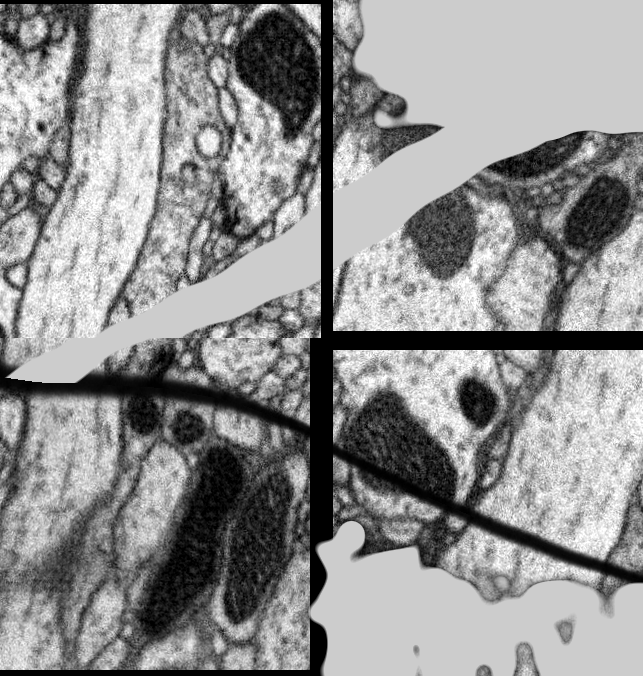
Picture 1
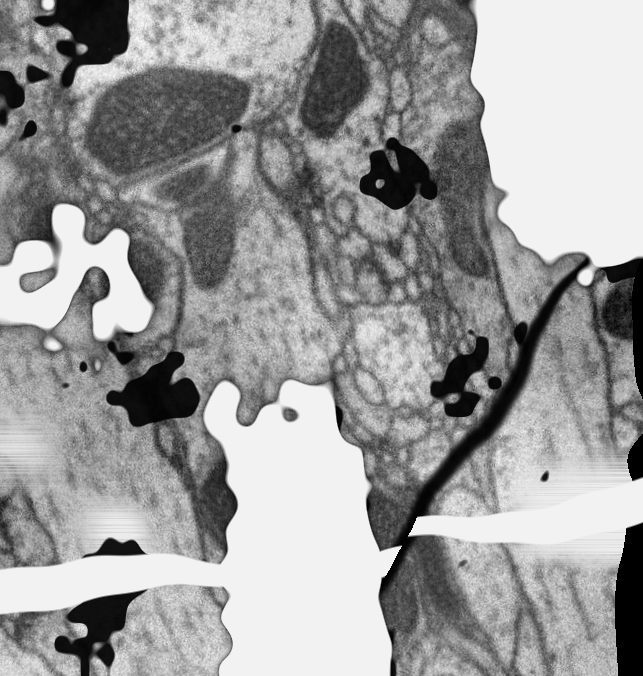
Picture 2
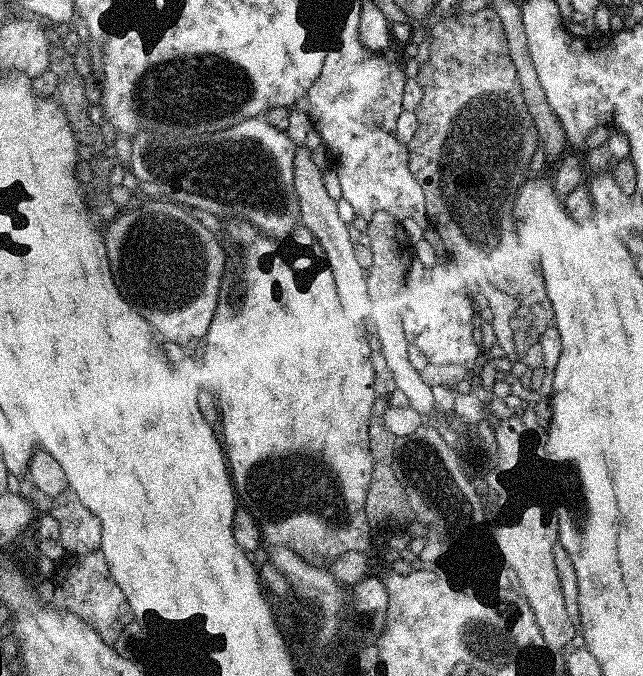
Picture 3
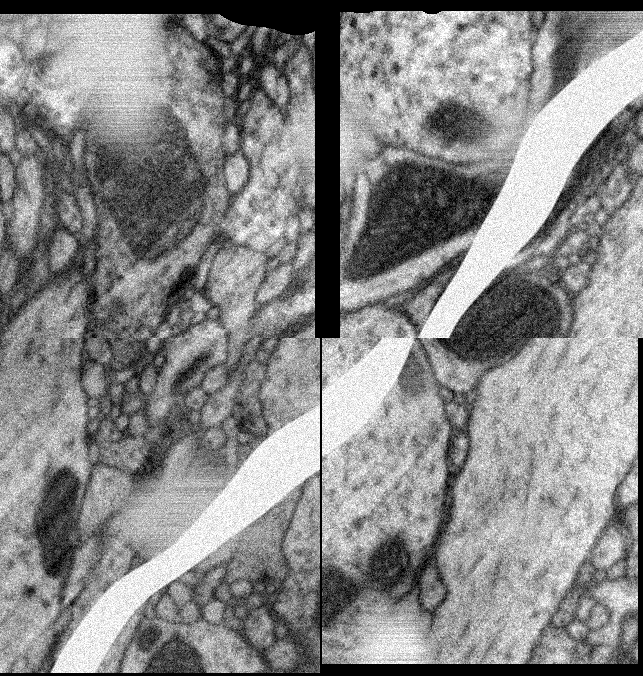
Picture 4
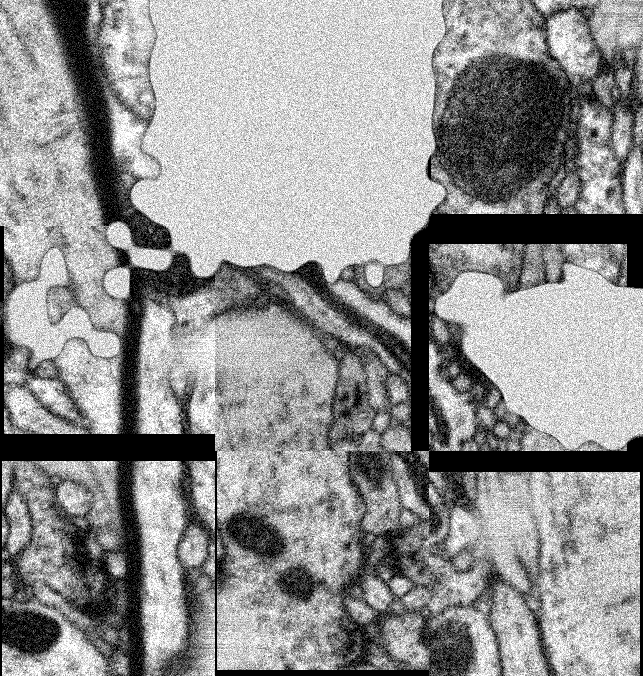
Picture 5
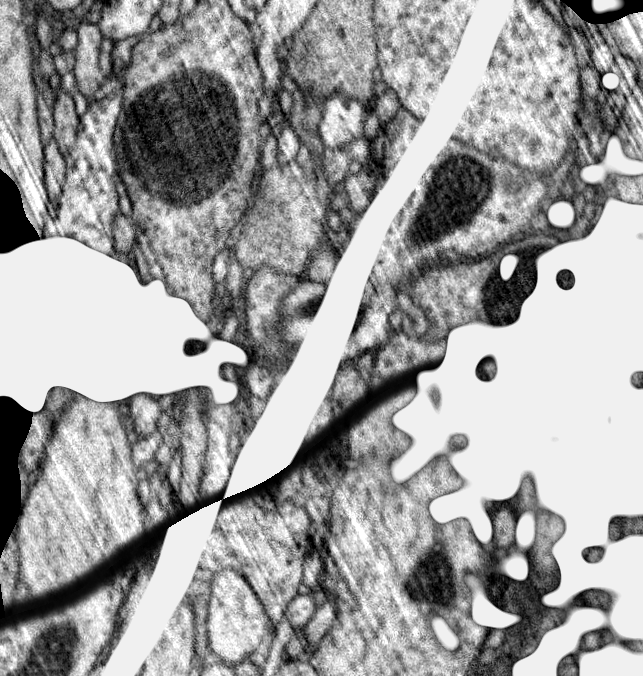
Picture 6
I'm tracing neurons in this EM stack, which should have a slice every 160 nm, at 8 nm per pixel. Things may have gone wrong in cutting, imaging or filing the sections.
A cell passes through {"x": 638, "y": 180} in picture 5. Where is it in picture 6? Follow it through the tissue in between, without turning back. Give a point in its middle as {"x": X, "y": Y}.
{"x": 53, "y": 162}

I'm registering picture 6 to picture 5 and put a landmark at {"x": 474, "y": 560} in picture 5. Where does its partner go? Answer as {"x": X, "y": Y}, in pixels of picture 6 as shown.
{"x": 218, "y": 530}

